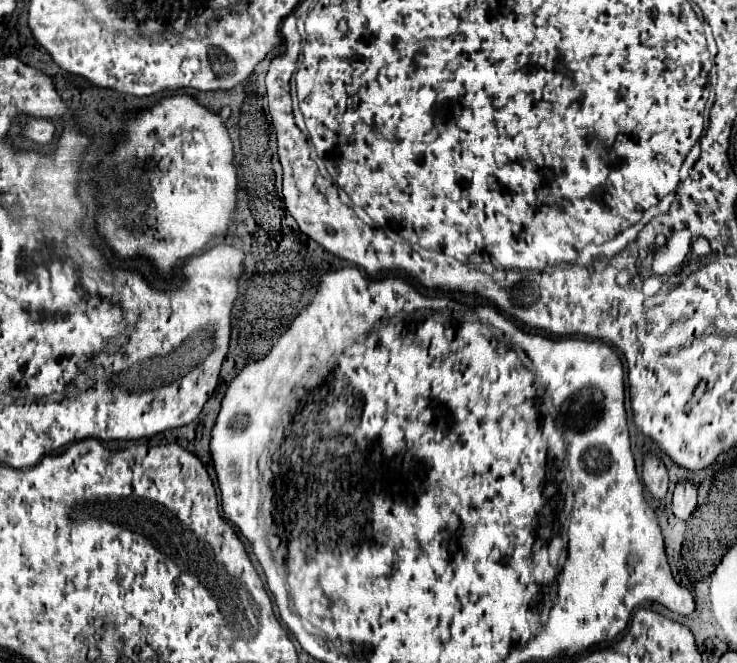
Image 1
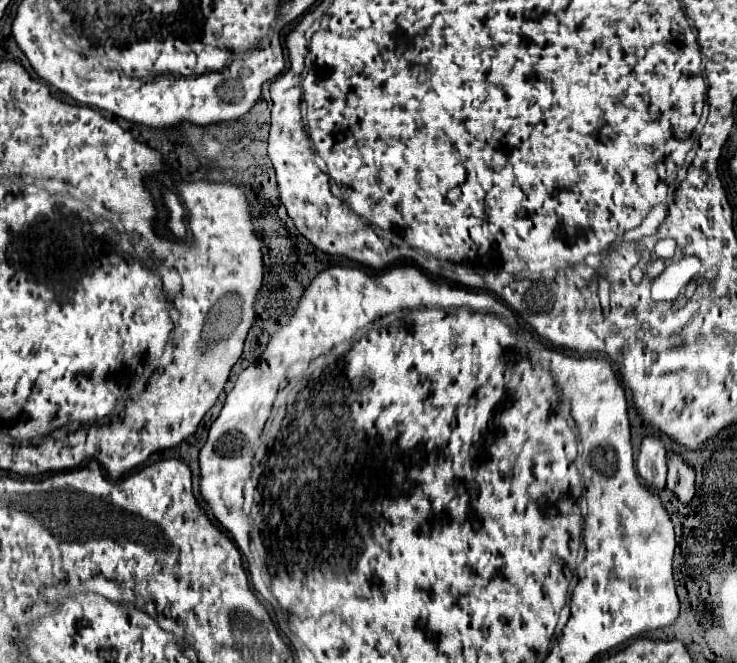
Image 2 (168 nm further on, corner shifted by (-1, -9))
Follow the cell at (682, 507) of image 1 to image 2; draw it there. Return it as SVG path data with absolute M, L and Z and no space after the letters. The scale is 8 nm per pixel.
M668 451L668 483L666 487L676 493L680 503L690 503L694 497L694 469L682 459L680 453Z

